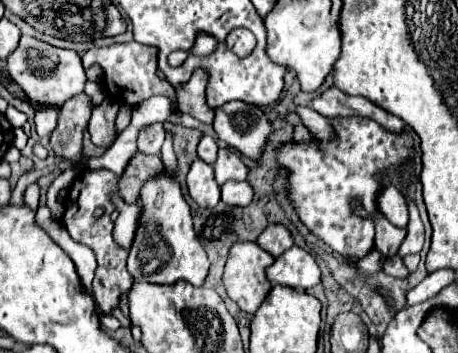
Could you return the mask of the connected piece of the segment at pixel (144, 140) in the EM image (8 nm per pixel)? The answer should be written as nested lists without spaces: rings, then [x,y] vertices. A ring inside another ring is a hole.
[[[157,123],[157,125],[145,127],[145,129],[139,133],[137,147],[139,147],[139,151],[145,153],[145,155],[159,155],[159,153],[161,153],[163,139],[165,139],[165,129],[163,129],[161,123]]]

